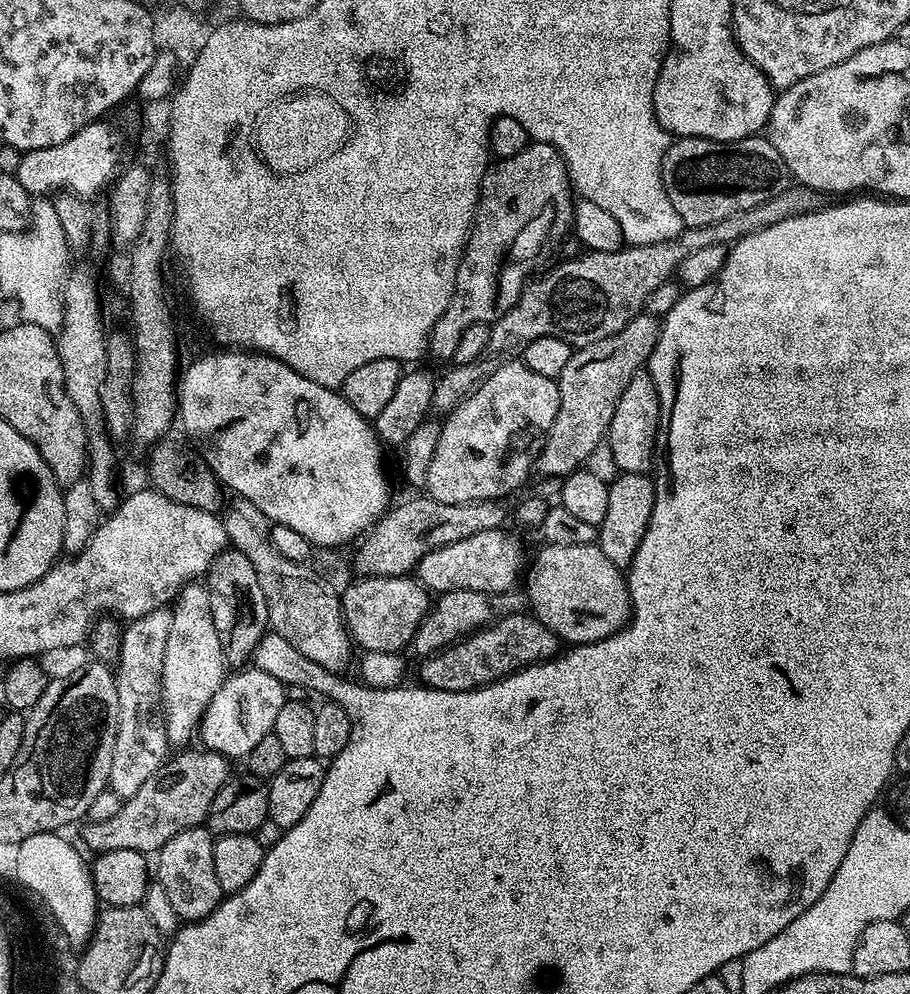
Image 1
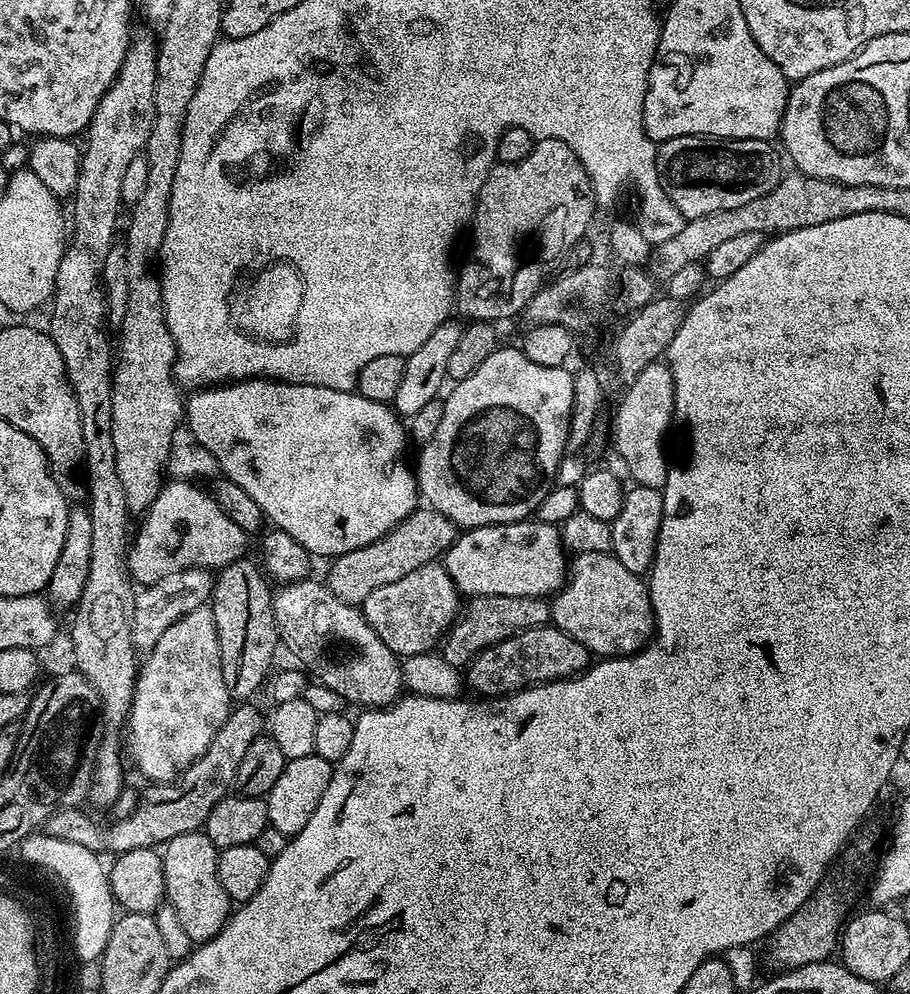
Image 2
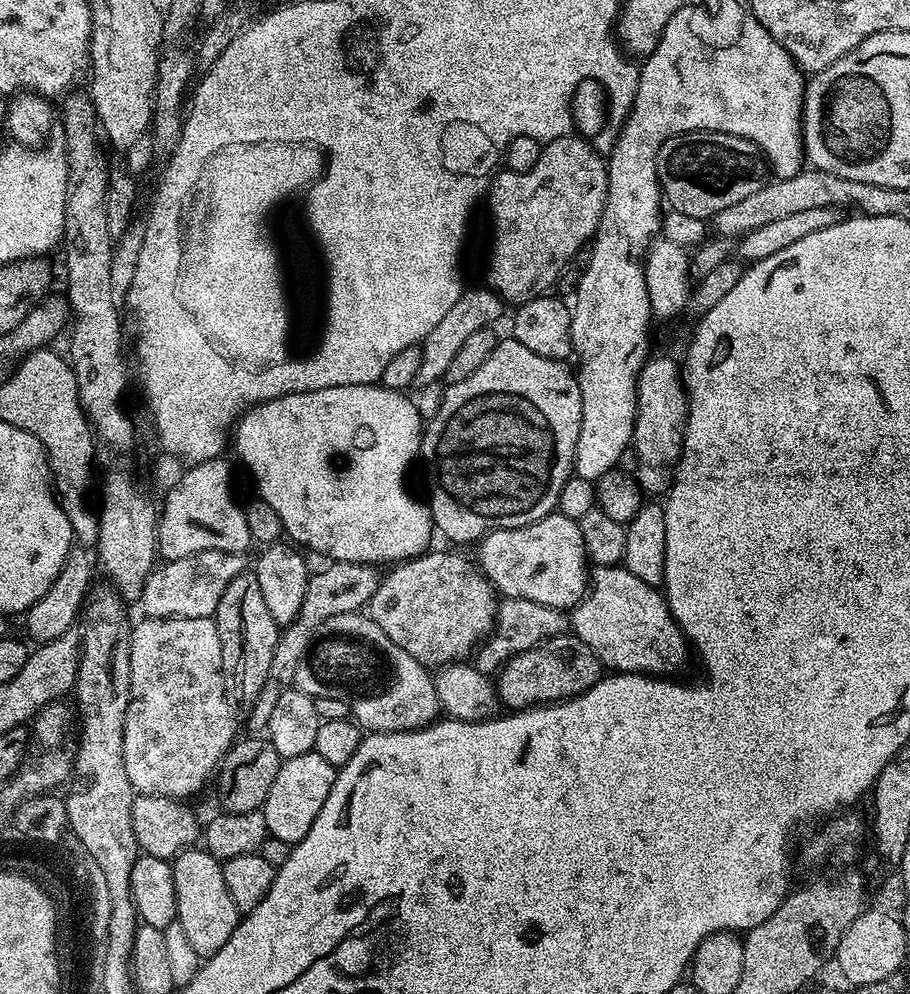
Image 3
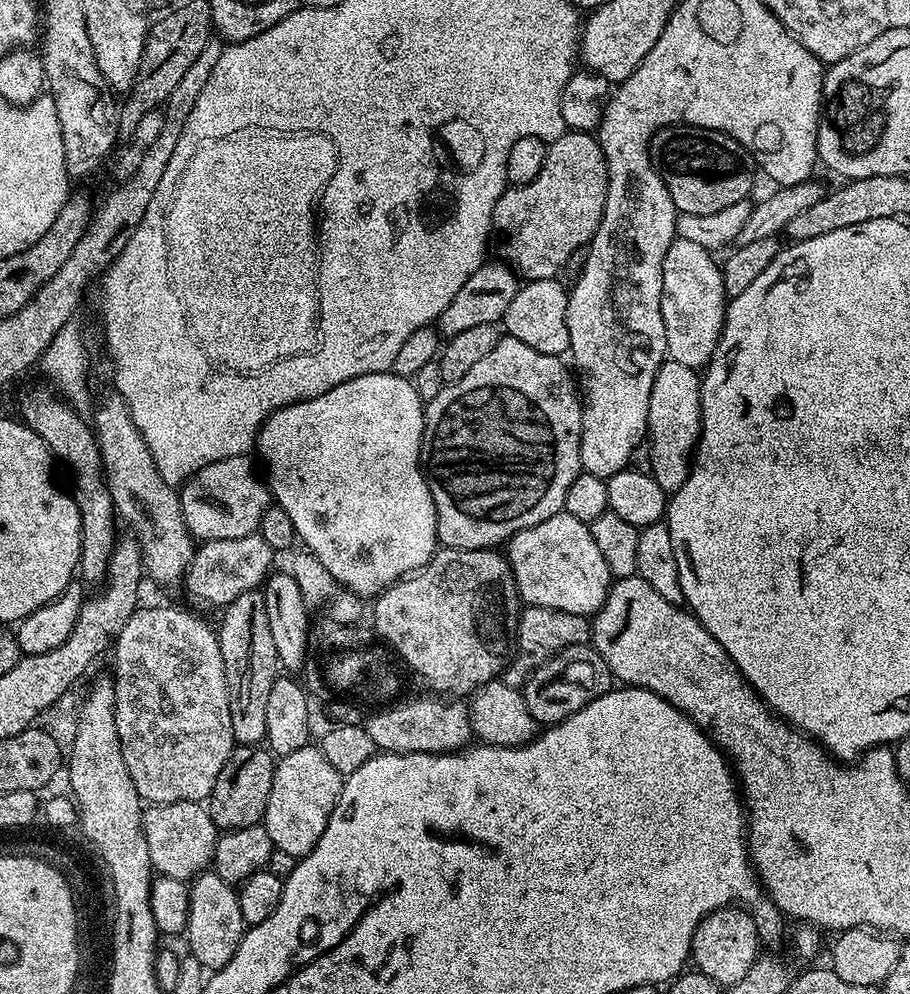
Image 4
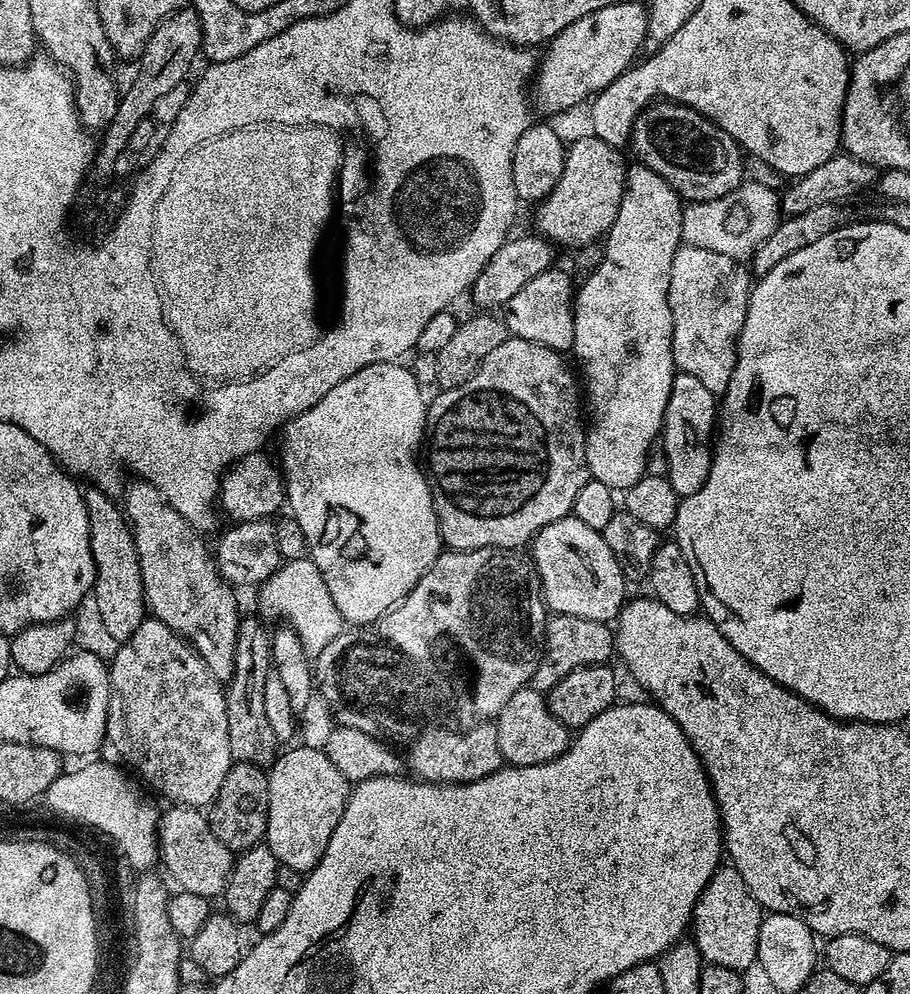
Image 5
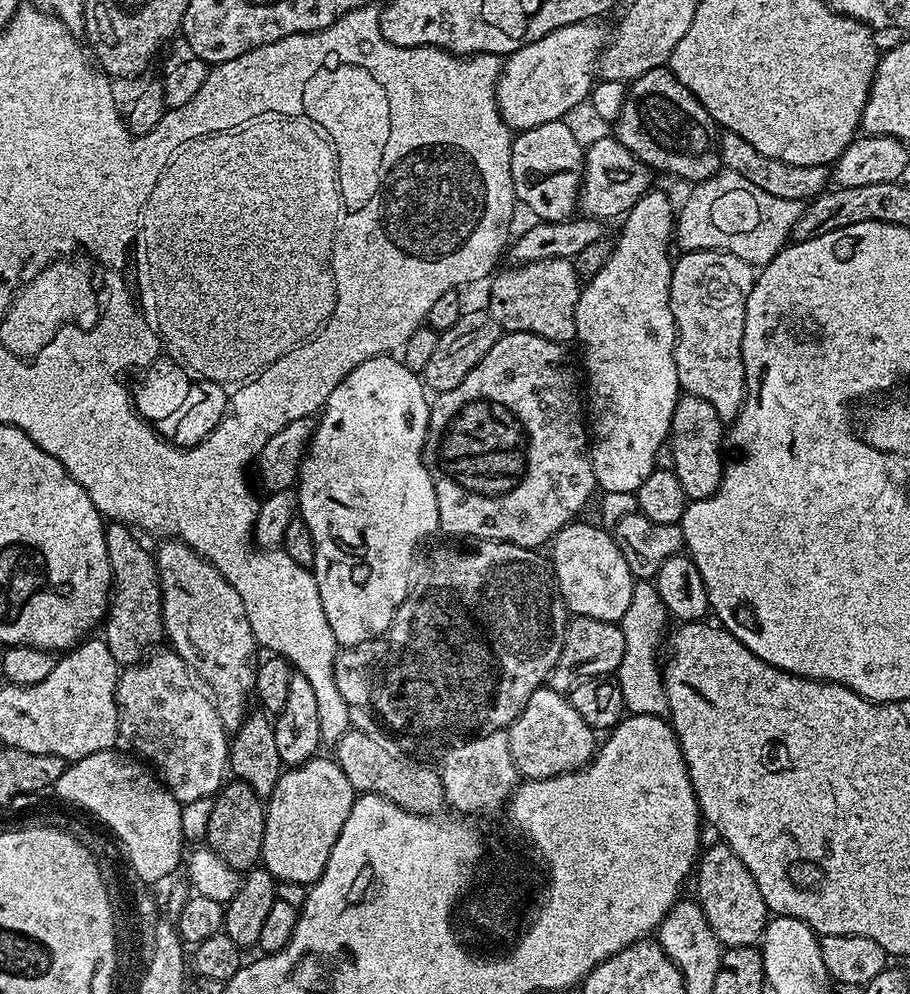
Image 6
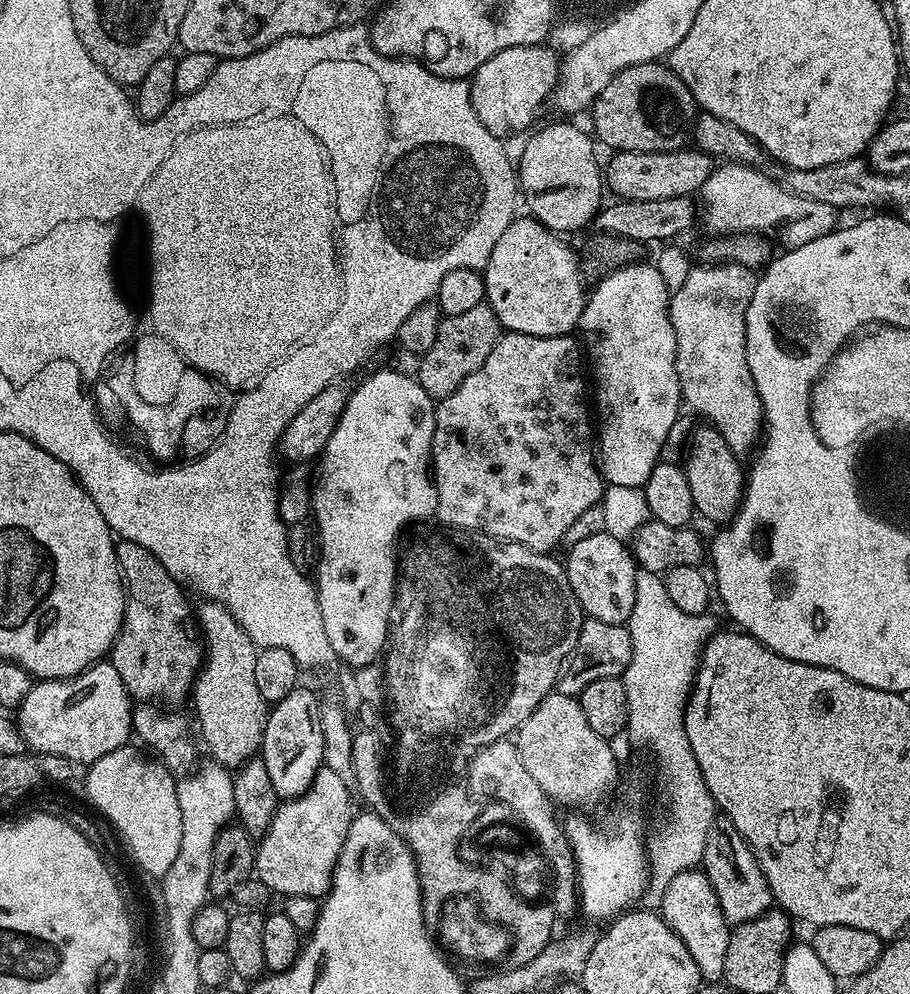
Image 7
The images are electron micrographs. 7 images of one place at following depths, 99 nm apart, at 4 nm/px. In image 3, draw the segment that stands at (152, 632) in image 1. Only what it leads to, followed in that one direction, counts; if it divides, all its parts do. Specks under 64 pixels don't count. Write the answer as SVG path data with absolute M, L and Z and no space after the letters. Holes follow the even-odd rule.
M202 550L198 554L161 563L153 567L152 573L146 578L138 601L139 607L144 607L145 614L152 620L171 620L174 616L215 617L218 602L222 602L222 594L226 594L226 586L230 586L230 582L234 582L238 574L246 571L244 559L239 552Z

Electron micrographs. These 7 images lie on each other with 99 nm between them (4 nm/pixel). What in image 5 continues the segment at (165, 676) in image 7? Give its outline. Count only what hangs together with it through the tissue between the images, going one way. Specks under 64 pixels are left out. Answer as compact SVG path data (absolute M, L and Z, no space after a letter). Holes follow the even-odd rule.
M91 486L83 489L86 514L90 522L90 550L96 567L96 612L104 632L115 642L123 642L138 630L146 618L144 583L140 573L140 559L136 557L136 547L131 527L121 509L107 496L107 491Z

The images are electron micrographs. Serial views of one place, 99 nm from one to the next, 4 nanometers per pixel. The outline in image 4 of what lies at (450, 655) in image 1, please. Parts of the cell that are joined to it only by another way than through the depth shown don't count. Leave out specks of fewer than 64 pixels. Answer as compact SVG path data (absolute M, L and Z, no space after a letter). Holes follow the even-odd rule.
M591 643L570 646L556 655L537 663L522 685L526 710L540 726L551 726L578 714L582 706L594 702L602 694L612 691L614 677L610 666L598 654Z

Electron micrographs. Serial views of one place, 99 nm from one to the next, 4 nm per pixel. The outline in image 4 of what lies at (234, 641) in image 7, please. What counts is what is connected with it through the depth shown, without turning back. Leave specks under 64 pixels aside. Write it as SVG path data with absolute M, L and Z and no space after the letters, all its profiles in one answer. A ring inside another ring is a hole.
M118 394L108 396L96 408L96 424L94 422L96 444L100 447L100 457L104 467L104 480L110 490L112 505L116 508L116 515L132 527L131 535L140 546L140 553L144 559L144 570L147 579L157 580L160 584L172 584L183 581L190 562L194 558L197 545L194 537L182 518L180 493L173 485L165 482L158 466L152 457L152 451L146 446L142 434L138 430L132 415L128 410L127 401Z

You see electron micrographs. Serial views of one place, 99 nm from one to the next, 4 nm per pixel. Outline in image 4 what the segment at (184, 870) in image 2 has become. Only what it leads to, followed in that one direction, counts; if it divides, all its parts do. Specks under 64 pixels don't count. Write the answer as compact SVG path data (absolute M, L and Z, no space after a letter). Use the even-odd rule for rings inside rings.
M205 870L191 881L188 889L190 894L190 918L186 941L191 959L202 962L202 966L215 970L226 966L230 958L234 958L234 950L242 942L246 925L242 918L242 906L237 889L228 884L215 870Z

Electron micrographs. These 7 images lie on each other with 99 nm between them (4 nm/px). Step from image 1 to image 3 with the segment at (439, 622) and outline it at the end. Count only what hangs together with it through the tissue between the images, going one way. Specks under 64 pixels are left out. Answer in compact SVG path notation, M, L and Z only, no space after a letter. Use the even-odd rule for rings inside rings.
M530 598L501 599L496 605L496 624L474 653L476 669L492 678L504 667L504 663L542 642L555 636L563 636L569 631L570 616L563 608L542 606L542 602L530 602Z

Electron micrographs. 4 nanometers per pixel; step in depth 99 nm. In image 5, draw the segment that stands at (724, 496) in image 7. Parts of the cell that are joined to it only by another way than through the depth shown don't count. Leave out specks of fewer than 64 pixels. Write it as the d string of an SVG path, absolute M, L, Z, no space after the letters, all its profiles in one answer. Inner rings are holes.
M677 371L672 377L670 400L666 402L664 427L662 429L662 449L669 467L667 478L674 486L677 496L683 498L702 490L702 482L710 474L714 429L718 424L717 393L706 390L703 382L698 382L694 374Z

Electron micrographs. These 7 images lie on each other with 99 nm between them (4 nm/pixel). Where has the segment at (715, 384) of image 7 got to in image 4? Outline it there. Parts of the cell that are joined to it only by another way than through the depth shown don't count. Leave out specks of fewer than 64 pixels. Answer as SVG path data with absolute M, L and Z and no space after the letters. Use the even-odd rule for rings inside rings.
M677 238L672 241L670 250L666 250L666 258L662 262L662 326L666 326L667 359L697 370L703 369L712 359L720 341L720 332L724 329L724 314L730 299L724 290L721 265L712 256L715 255L709 249L698 246L698 242Z

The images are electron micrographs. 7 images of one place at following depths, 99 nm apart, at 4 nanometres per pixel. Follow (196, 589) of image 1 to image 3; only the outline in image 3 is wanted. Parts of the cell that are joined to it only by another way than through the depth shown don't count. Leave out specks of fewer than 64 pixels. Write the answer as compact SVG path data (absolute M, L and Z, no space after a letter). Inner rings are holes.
M178 618L171 620L152 620L149 623L148 636L133 635L130 642L130 702L126 706L126 722L124 723L124 737L122 738L122 758L126 762L126 774L130 778L133 789L142 796L171 796L173 798L188 798L198 791L204 783L217 771L229 748L237 739L236 720L232 717L233 705L229 704L224 691L224 671L222 670L222 642L218 642L218 630L215 619L206 618Z

